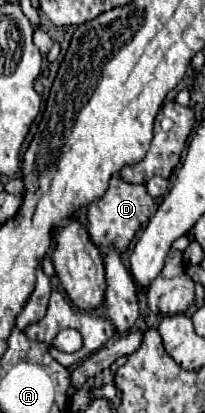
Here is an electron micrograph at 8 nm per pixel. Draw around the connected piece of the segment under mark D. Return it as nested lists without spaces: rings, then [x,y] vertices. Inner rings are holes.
[[[112,176],[104,196],[94,200],[88,206],[88,232],[90,232],[90,238],[94,240],[94,244],[100,250],[106,248],[106,244],[114,244],[118,248],[118,252],[124,252],[128,248],[128,244],[132,242],[132,238],[136,236],[136,232],[142,226],[148,224],[148,220],[154,212],[156,212],[156,202],[148,194],[144,184],[130,184],[130,182],[124,182],[118,176]]]

